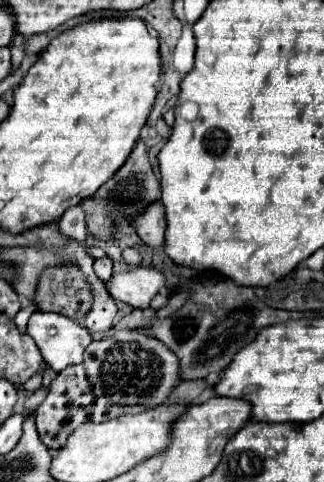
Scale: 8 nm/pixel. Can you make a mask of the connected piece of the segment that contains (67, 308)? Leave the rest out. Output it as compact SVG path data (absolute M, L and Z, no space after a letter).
M76 263L46 267L38 279L34 305L38 311L54 311L84 319L92 309L92 291Z

